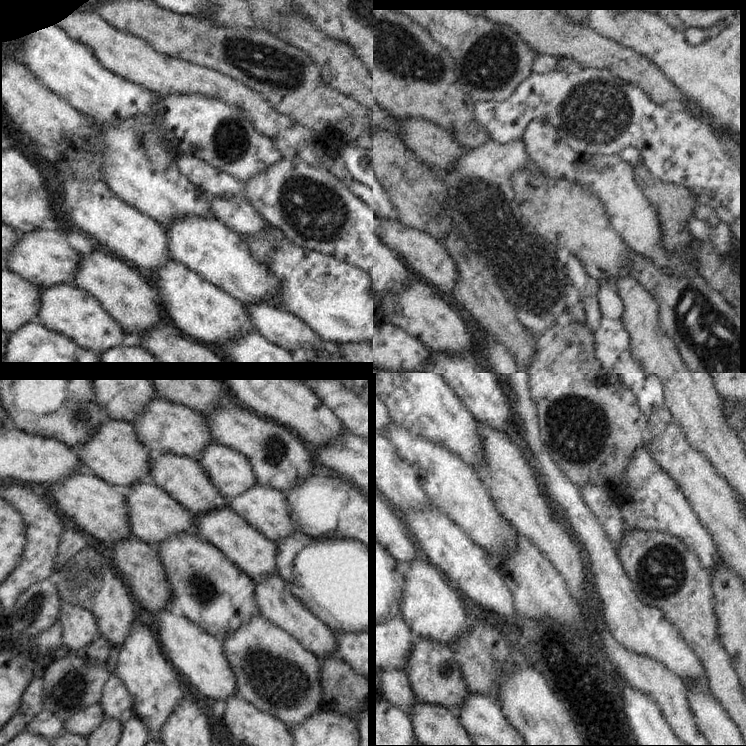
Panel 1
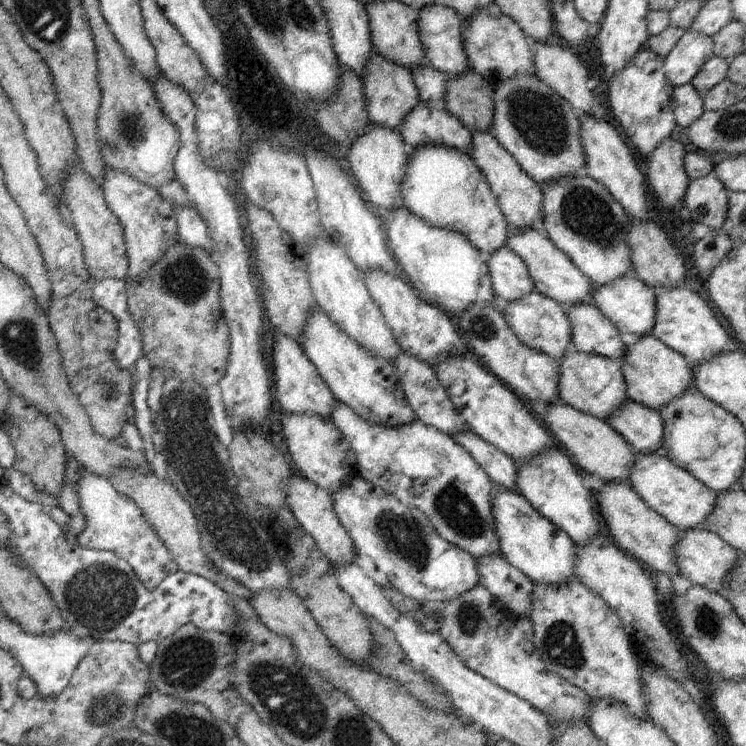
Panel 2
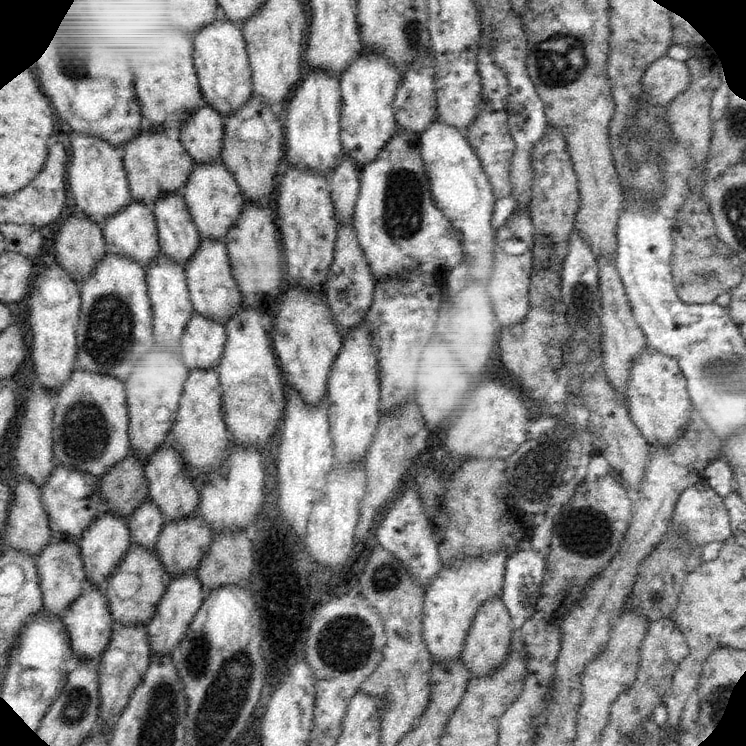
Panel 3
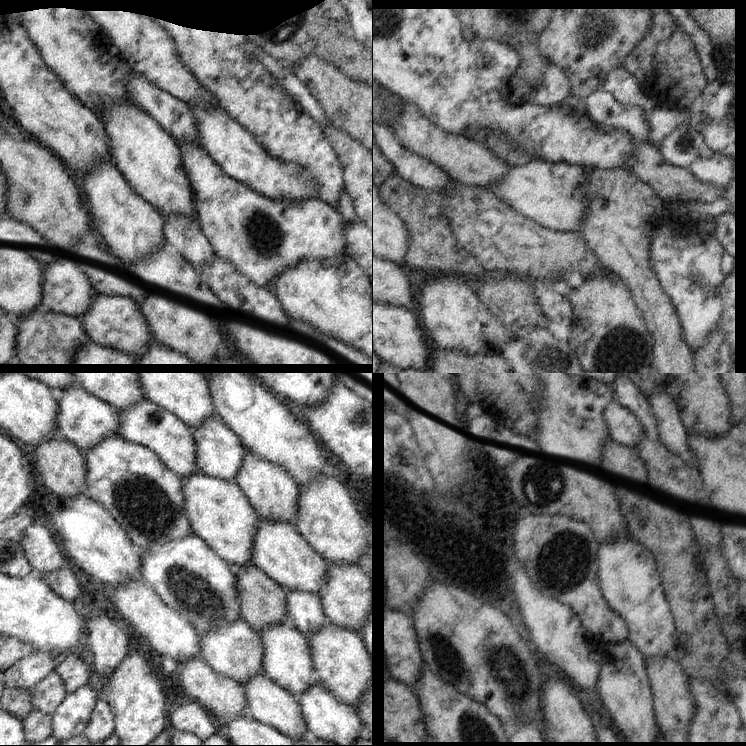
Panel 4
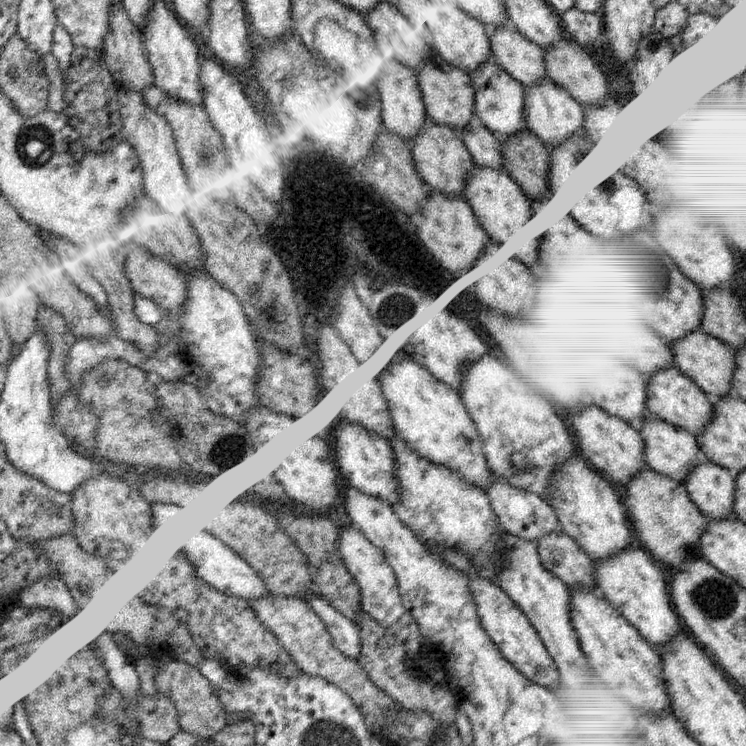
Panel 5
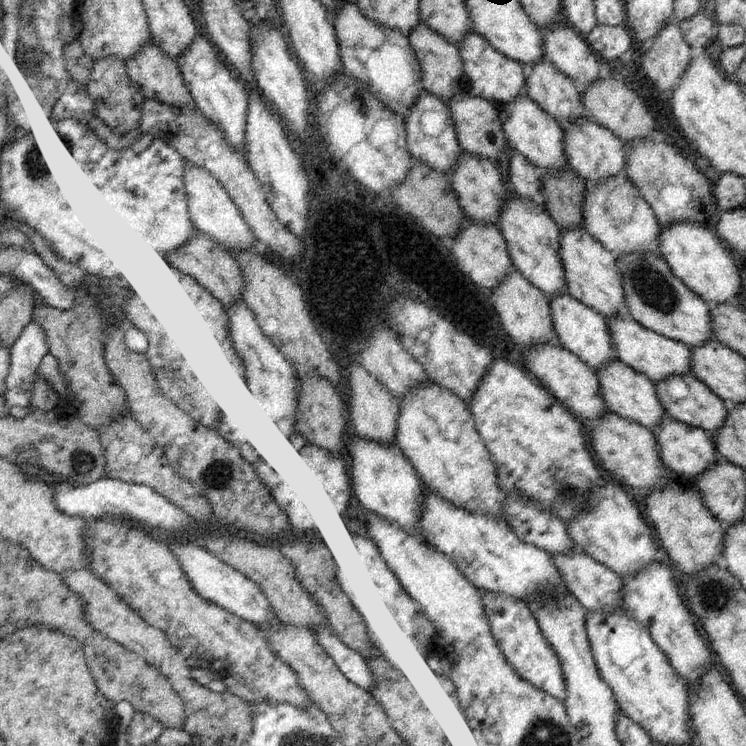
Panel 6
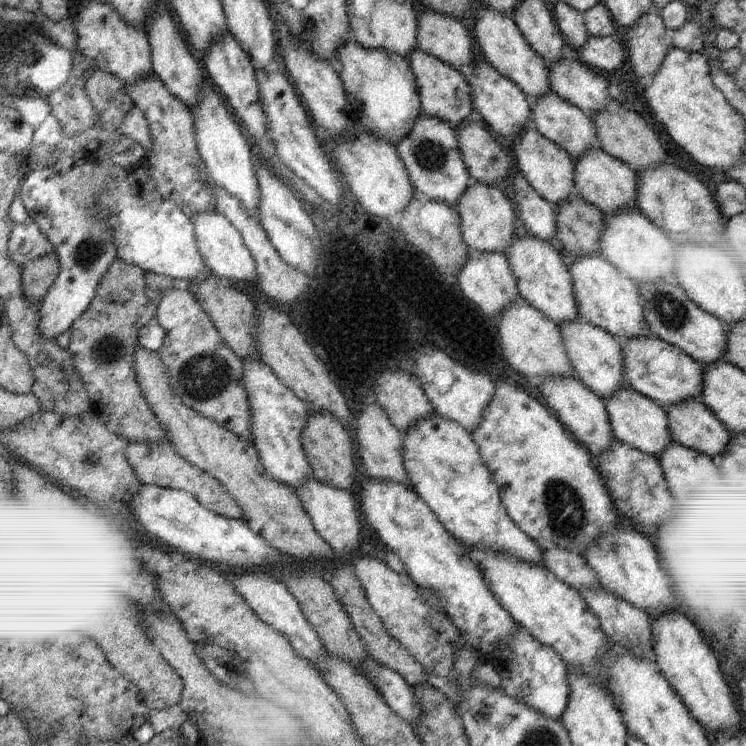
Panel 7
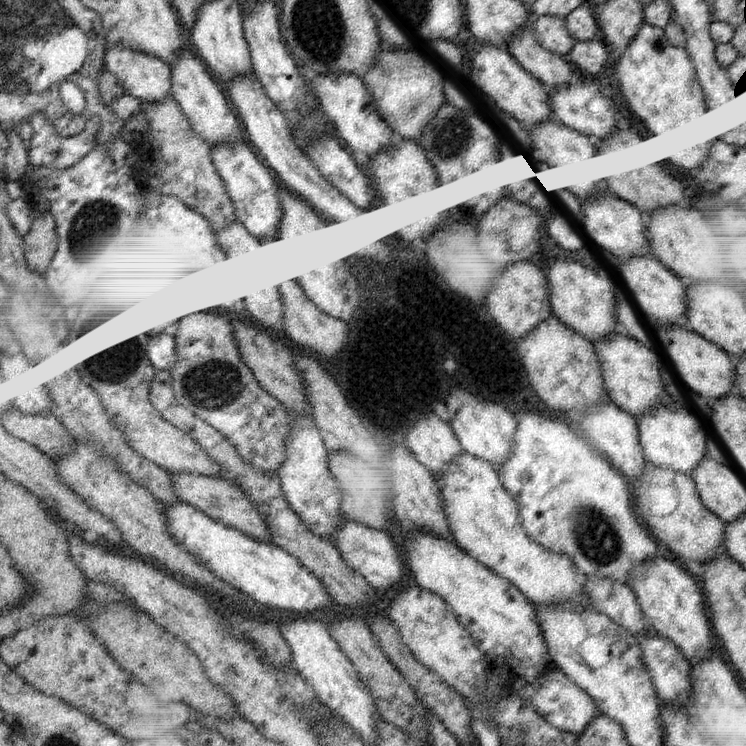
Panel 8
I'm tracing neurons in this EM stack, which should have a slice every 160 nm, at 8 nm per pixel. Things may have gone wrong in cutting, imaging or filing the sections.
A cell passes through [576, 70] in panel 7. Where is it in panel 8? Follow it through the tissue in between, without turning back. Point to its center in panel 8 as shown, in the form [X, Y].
[582, 107]

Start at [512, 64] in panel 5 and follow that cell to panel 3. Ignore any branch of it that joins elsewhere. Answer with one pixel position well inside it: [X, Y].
[61, 572]

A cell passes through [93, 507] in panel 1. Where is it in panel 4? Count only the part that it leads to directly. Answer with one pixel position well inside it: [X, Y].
[28, 410]

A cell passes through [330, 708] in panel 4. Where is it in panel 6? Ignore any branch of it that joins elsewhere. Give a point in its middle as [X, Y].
[494, 76]

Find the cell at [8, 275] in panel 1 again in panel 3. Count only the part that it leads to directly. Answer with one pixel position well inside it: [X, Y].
[191, 5]

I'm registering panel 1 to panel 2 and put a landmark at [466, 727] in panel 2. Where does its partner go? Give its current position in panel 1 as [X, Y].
[214, 32]

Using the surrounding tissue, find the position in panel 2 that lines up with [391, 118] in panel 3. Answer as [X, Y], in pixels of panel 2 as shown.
[526, 578]

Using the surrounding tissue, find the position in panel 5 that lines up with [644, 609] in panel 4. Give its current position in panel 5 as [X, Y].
[128, 97]

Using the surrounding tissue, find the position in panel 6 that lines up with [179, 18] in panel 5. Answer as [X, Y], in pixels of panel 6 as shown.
[202, 13]

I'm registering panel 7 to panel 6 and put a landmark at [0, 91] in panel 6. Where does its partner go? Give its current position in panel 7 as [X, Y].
[5, 88]

